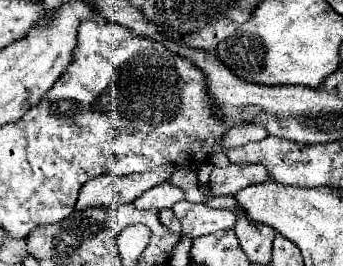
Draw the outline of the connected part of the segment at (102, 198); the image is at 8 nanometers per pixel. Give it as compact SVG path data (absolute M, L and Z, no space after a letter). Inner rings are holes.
M174 168L150 170L144 174L130 174L126 178L116 176L100 176L80 190L80 198L74 210L86 210L96 206L114 206L114 204L130 204L148 188L154 188L162 182L168 182Z

